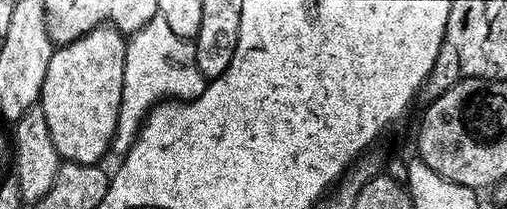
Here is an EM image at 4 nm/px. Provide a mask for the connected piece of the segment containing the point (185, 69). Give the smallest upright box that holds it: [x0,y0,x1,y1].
[114,16,208,154]

